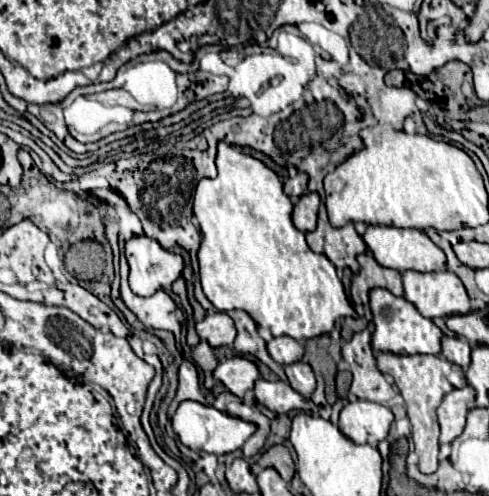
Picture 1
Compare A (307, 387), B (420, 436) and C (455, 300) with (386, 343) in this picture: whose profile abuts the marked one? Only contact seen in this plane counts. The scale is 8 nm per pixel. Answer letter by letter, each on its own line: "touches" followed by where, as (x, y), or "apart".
A: apart
B: touches (407, 354)
C: touches (416, 308)

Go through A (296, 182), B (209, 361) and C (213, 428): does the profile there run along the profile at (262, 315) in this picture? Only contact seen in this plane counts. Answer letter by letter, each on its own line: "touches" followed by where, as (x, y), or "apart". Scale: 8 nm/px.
A: touches (285, 192)
B: apart
C: apart

